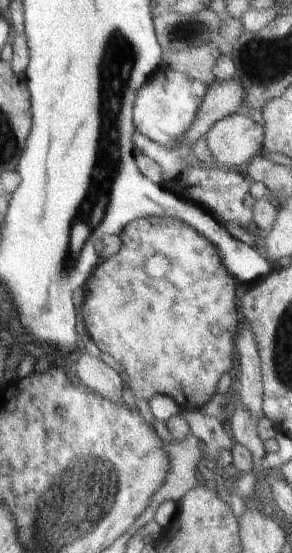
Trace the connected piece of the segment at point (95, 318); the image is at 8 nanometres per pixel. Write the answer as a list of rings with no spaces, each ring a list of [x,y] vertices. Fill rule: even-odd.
[[[169,217],[140,218],[131,221],[124,228],[123,233],[124,235],[120,237],[122,247],[113,256],[104,259],[103,263],[94,269],[93,274],[83,288],[85,301],[82,309],[87,332],[102,351],[103,358],[108,359],[111,364],[117,366],[125,378],[125,384],[132,389],[143,404],[146,405],[154,396],[164,394],[172,398],[181,410],[200,410],[208,403],[210,397],[215,394],[220,377],[230,370],[232,359],[236,355],[235,341],[240,325],[236,280],[231,275],[228,275],[209,241],[206,238],[202,239],[198,233],[192,231],[192,227],[188,227],[186,223],[182,223],[178,219]],[[180,309],[184,309],[184,311],[188,309],[188,315],[180,315]]]

